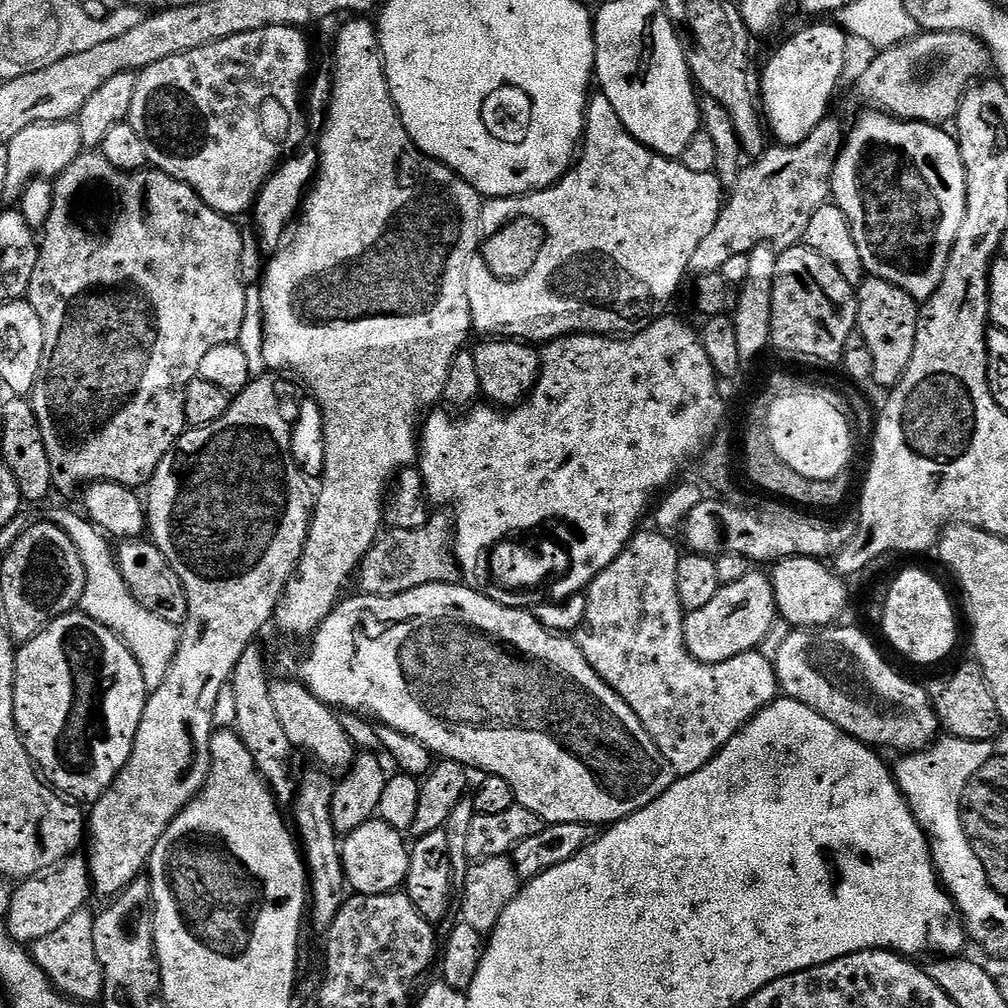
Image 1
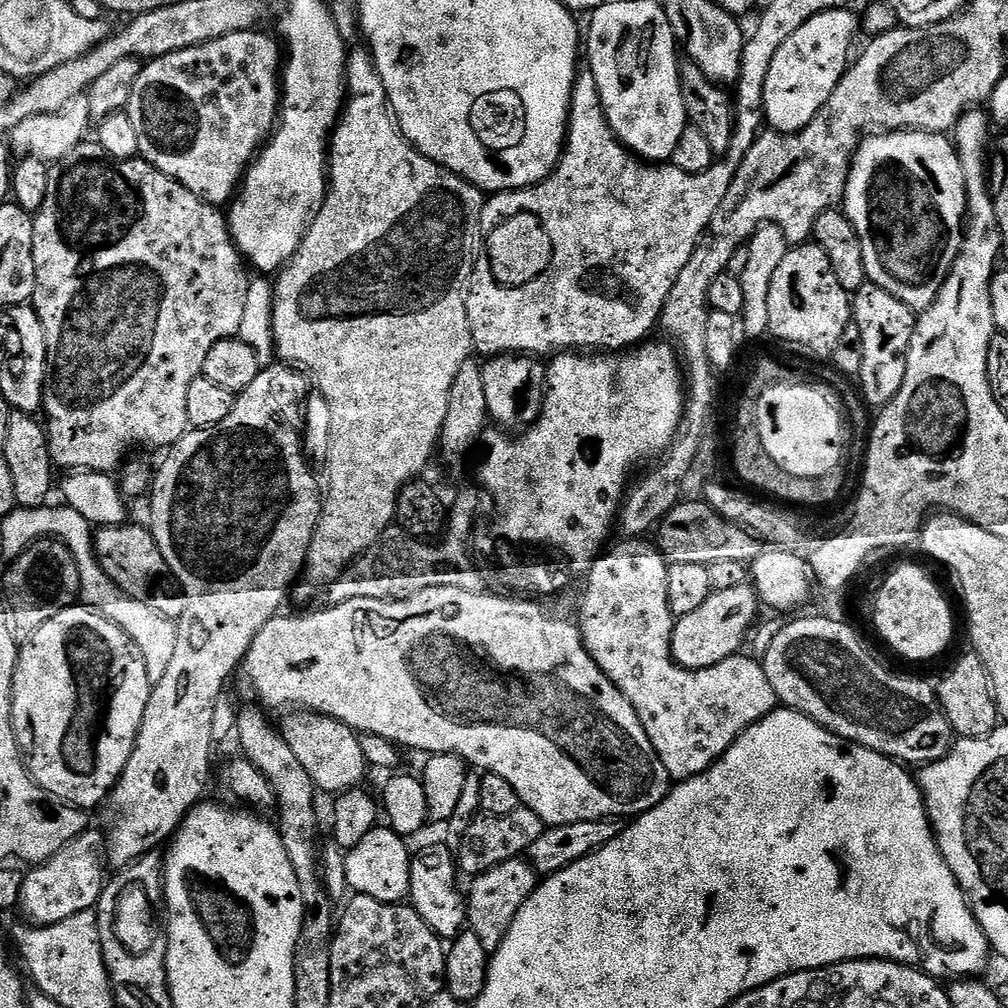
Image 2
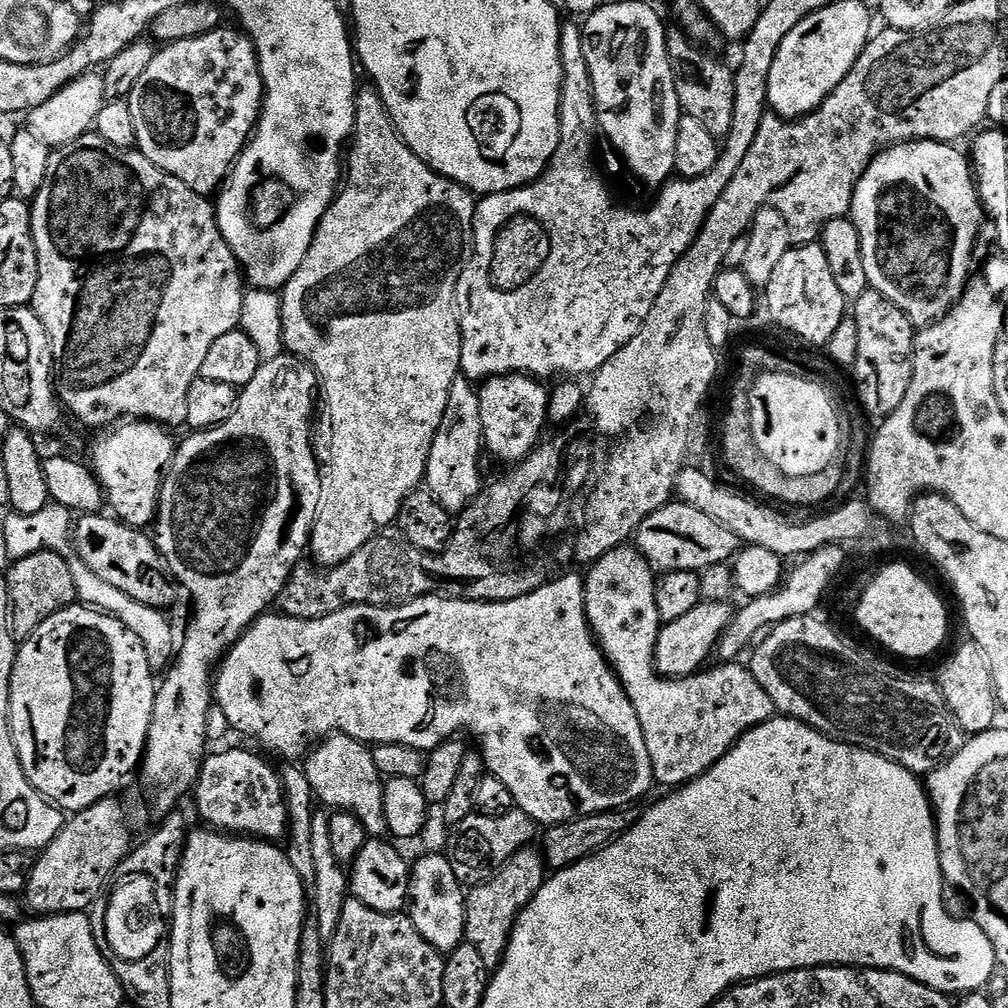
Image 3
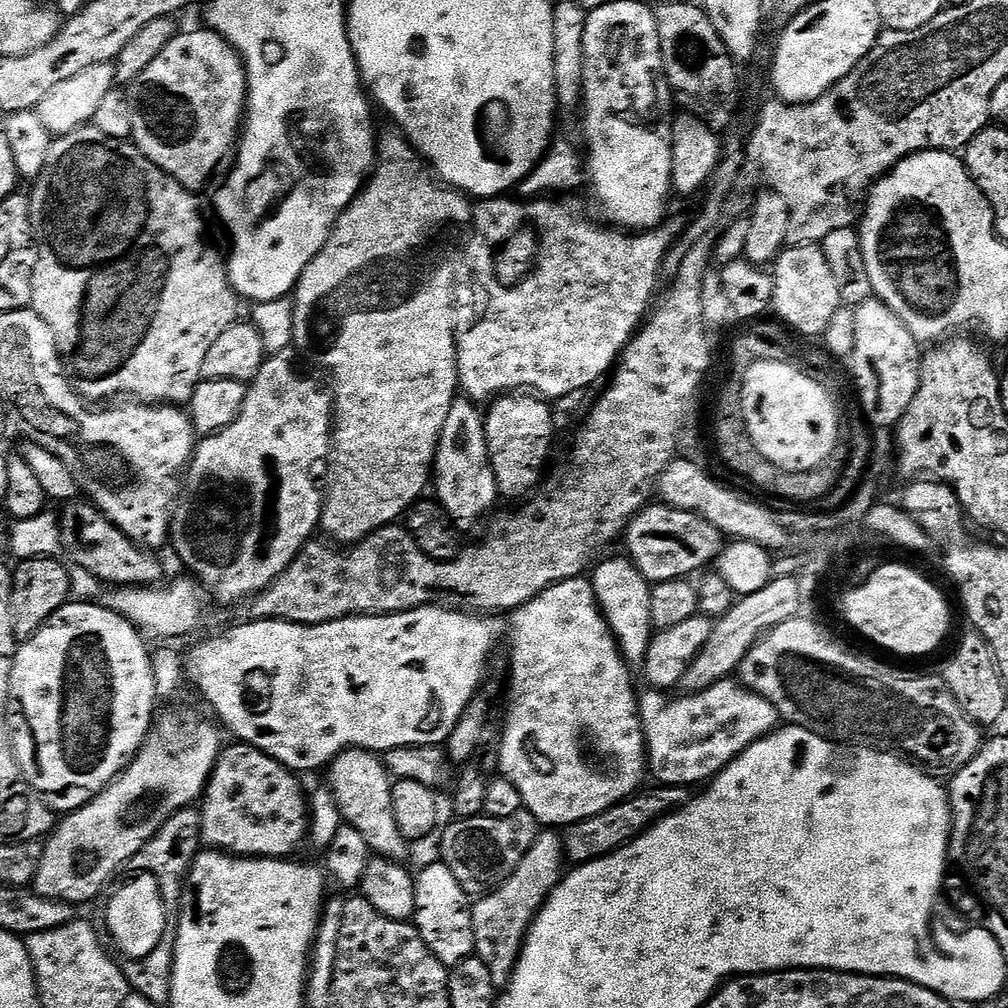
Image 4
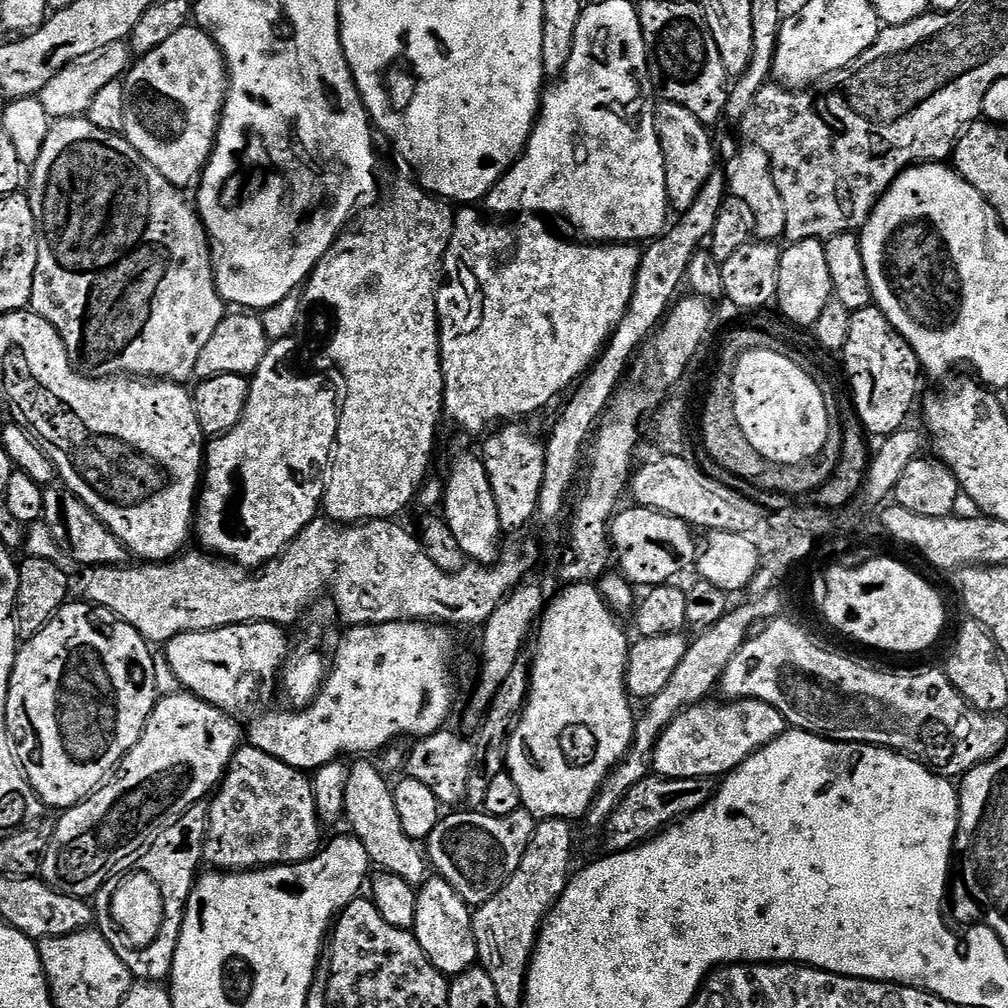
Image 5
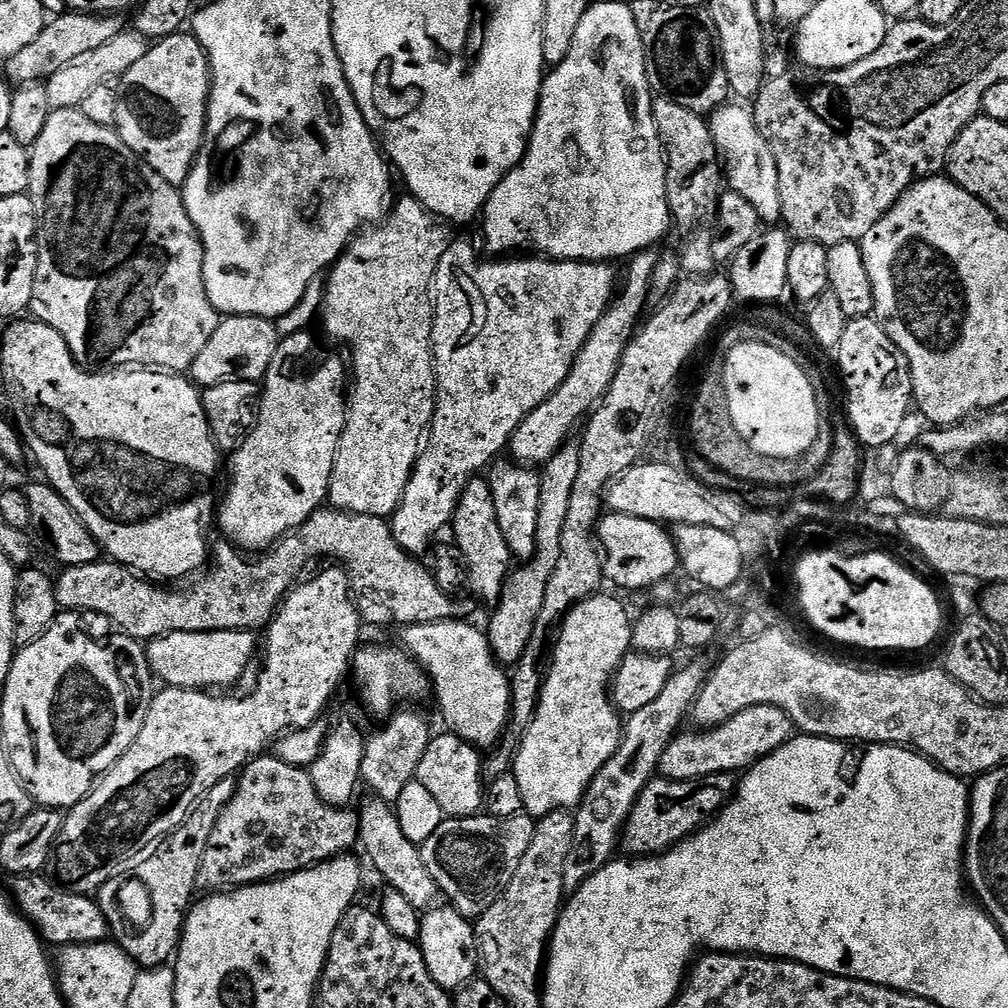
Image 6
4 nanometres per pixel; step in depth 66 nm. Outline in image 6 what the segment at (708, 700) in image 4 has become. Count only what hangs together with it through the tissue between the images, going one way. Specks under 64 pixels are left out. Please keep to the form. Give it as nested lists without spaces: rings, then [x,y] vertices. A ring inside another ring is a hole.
[[[763,704],[742,710],[742,714],[730,718],[730,722],[720,724],[717,728],[697,733],[697,736],[680,734],[672,739],[666,754],[662,754],[659,775],[663,779],[697,780],[719,772],[736,774],[747,770],[757,760],[778,750],[787,740],[792,739],[794,725],[782,709]]]

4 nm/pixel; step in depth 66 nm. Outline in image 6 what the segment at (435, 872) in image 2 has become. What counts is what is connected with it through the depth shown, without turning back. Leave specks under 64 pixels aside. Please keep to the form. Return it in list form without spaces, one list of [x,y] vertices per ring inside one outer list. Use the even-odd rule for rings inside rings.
[[[433,906],[423,913],[418,947],[434,982],[438,982],[438,986],[445,990],[459,990],[477,979],[480,943],[476,941],[476,929],[469,917],[463,916],[457,908],[440,907]]]

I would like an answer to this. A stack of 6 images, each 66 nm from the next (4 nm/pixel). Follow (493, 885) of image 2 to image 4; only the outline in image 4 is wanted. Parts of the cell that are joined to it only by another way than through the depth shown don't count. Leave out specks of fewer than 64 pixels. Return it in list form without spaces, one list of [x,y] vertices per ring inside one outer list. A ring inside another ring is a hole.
[[[541,830],[536,835],[534,846],[526,850],[522,862],[518,862],[510,878],[472,904],[475,955],[486,962],[486,966],[490,966],[490,978],[494,978],[497,986],[507,985],[511,981],[532,919],[538,915],[548,895],[560,885],[565,868],[566,857],[561,833],[556,830]]]

